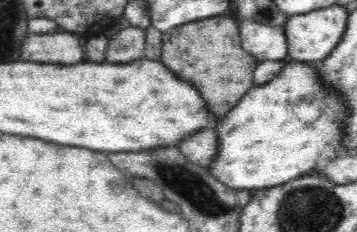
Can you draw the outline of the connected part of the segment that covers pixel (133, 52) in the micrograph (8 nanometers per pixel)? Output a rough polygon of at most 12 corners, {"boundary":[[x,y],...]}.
{"boundary":[[130,26],[109,35],[105,62],[145,57],[146,30]]}

